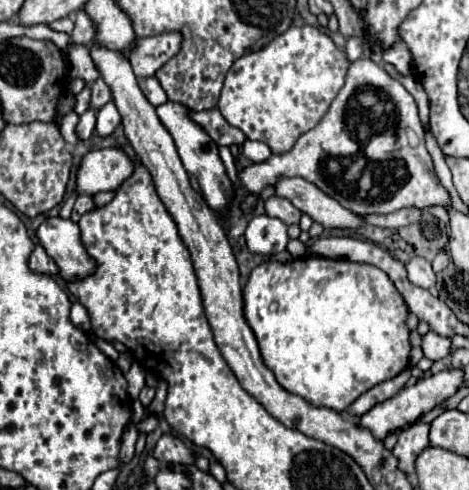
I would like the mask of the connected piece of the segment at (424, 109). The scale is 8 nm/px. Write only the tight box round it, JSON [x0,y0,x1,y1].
[385,64,431,132]

